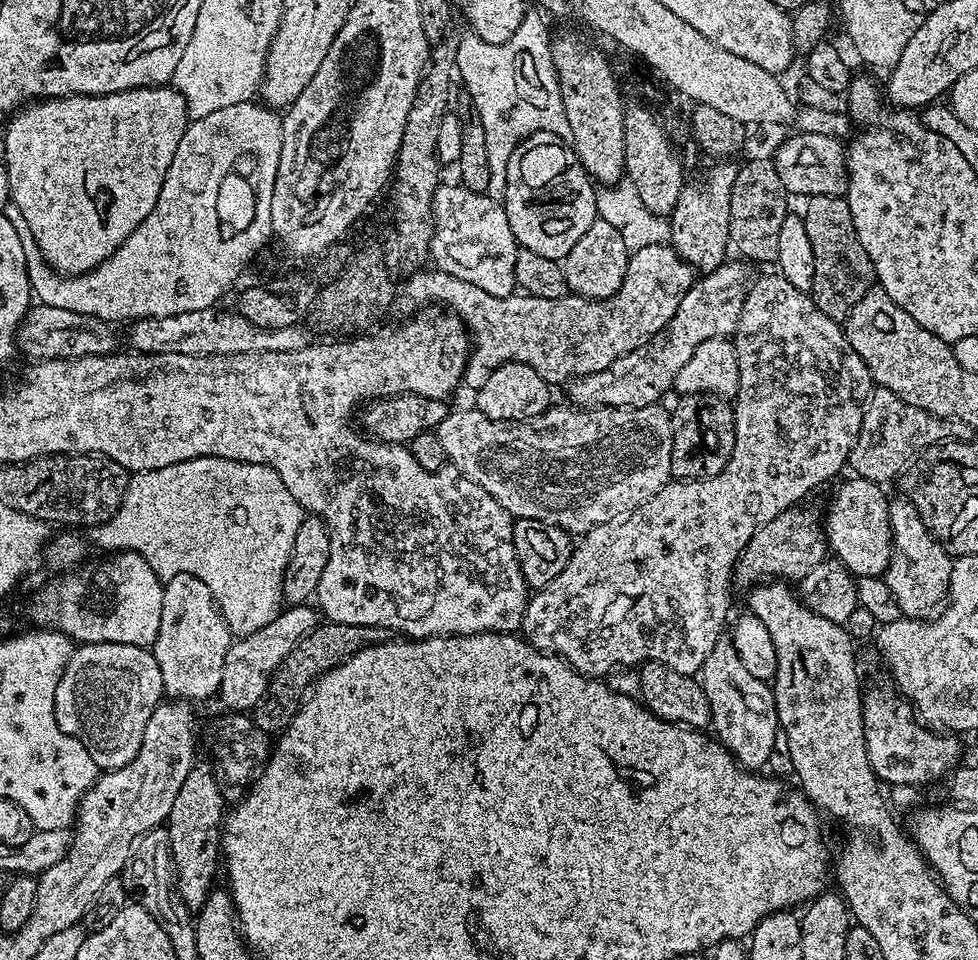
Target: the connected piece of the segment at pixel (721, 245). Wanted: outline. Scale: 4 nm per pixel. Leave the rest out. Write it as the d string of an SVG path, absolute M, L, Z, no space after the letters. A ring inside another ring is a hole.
M730 160L716 163L704 176L685 181L678 203L668 217L671 226L669 244L693 271L704 275L712 273L727 261L729 238L730 192L737 178L739 165Z

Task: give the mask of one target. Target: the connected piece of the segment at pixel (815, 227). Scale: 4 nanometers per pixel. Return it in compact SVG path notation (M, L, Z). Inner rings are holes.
M809 196L803 201L804 225L810 238L810 247L814 250L814 282L810 293L816 308L826 314L826 318L837 322L848 319L850 310L858 306L862 294L877 283L876 271L870 262L870 254L866 254L862 242L858 242L858 230L854 230L854 218L850 218L850 206L844 196Z

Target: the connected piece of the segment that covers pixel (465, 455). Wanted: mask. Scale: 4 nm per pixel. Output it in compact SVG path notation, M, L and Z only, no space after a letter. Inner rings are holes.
M663 403L642 406L641 408L581 408L579 406L567 406L568 408L556 408L549 406L541 416L535 416L529 420L495 420L486 418L474 406L468 406L461 412L449 411L448 417L436 429L438 442L442 442L447 463L457 468L467 480L474 480L486 494L490 494L508 513L516 520L541 520L547 524L553 524L559 528L565 528L570 534L583 534L594 526L611 524L614 520L622 520L629 516L635 508L641 508L644 501L649 500L663 484L669 483L670 469L668 456L672 452L672 413ZM616 448L624 456L616 456Z

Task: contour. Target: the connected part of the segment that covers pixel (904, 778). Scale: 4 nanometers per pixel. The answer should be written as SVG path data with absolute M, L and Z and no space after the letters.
M895 687L872 688L869 692L867 689L863 693L862 703L864 737L870 766L877 780L885 785L923 786L922 784L928 784L931 780L943 781L961 763L961 737L956 734L941 734L921 723L914 715L913 705Z

